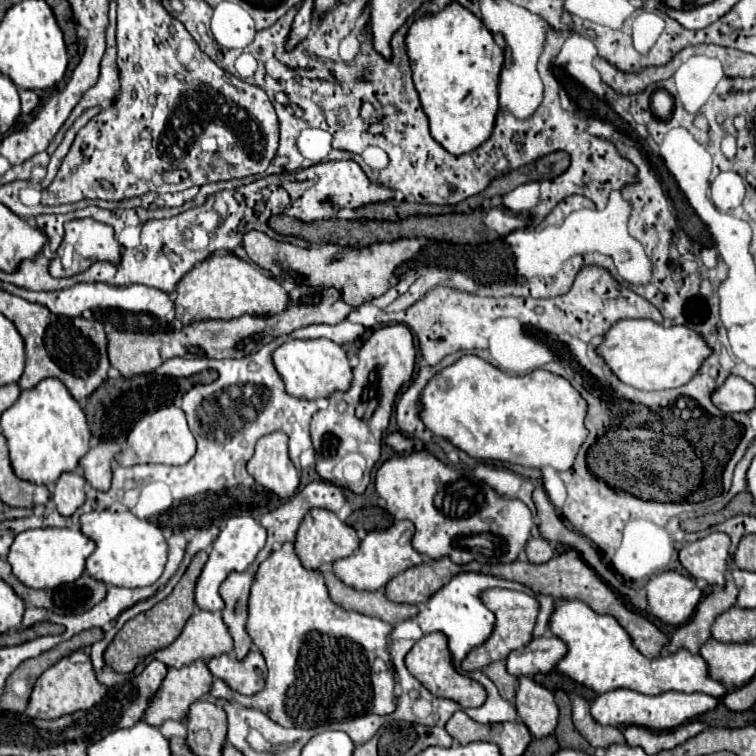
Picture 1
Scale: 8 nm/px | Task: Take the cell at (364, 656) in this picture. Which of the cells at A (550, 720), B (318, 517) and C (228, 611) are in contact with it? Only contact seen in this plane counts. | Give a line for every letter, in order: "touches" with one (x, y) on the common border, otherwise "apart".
A: apart
B: touches (300, 560)
C: touches (247, 611)

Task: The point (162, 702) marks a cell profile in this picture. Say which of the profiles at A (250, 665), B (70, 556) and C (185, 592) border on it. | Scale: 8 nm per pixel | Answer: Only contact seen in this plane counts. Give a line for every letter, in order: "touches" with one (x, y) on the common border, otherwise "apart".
A: touches (209, 670)
B: apart
C: apart

